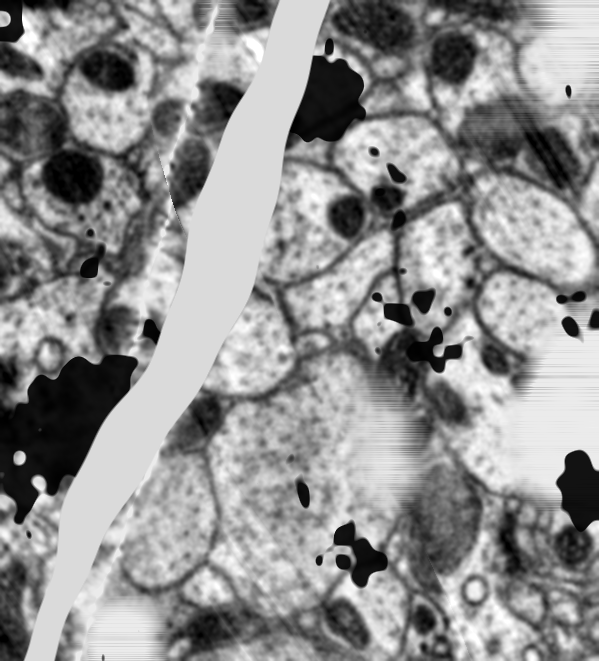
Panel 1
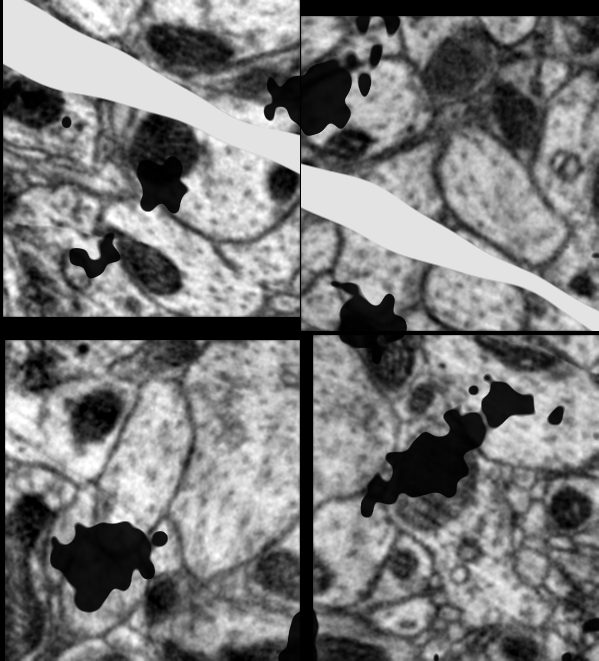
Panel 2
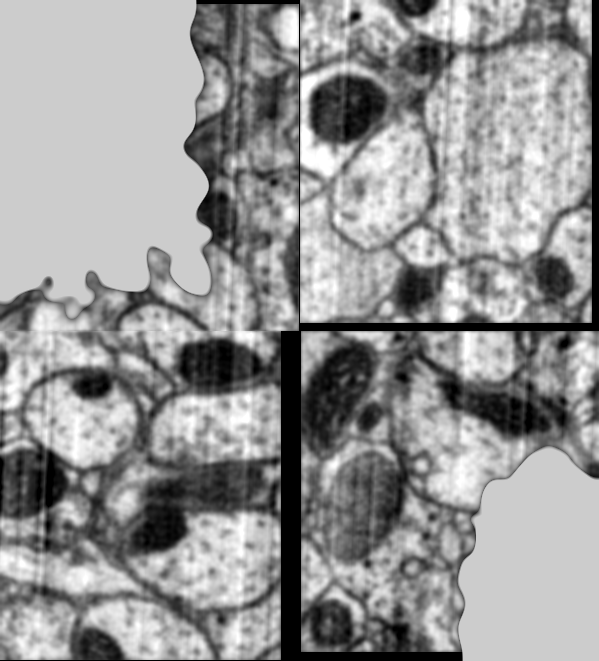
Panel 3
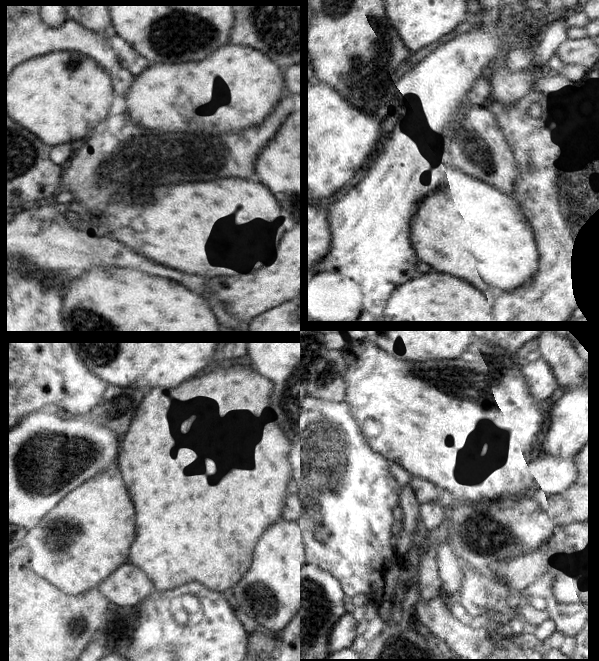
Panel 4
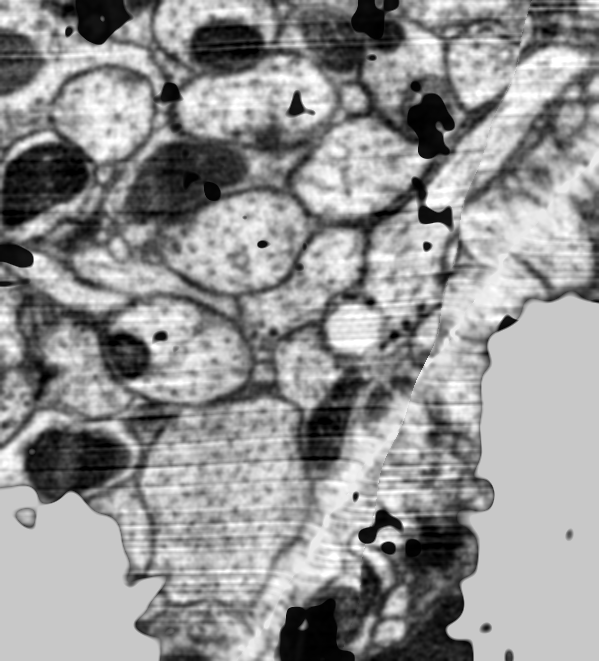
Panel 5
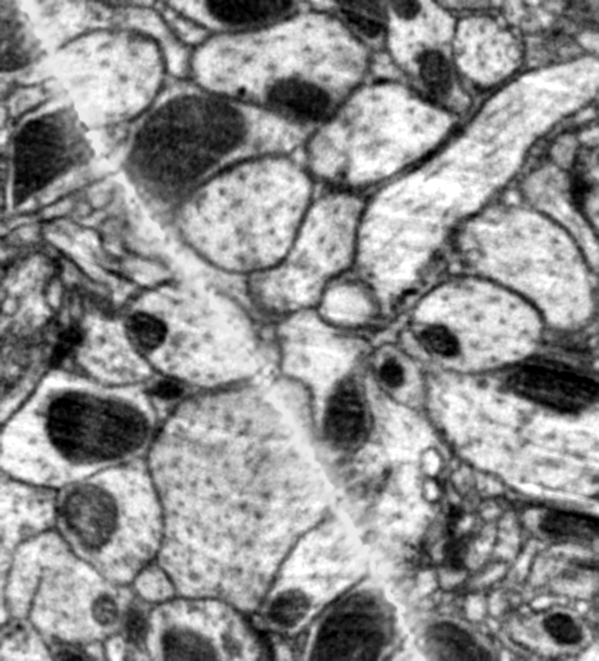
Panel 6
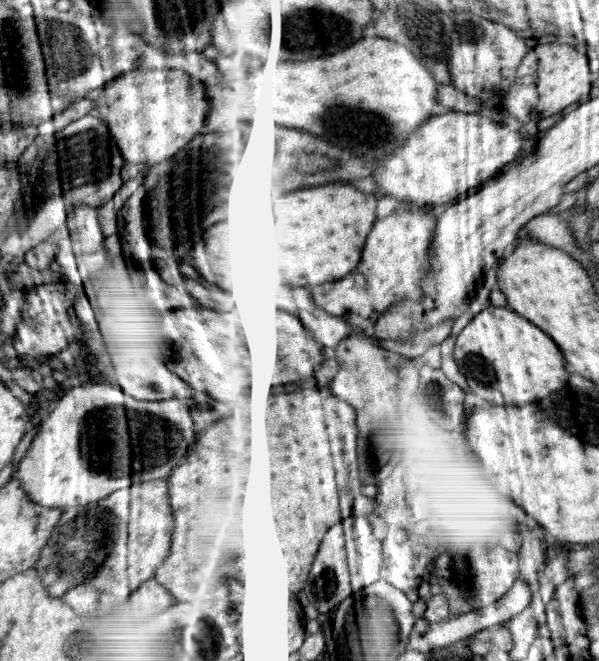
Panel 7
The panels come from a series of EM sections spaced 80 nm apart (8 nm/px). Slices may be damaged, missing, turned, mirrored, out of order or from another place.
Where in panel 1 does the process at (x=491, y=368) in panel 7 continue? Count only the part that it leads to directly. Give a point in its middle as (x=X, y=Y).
(x=529, y=317)

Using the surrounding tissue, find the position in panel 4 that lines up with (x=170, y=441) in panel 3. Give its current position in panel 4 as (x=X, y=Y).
(x=140, y=112)

